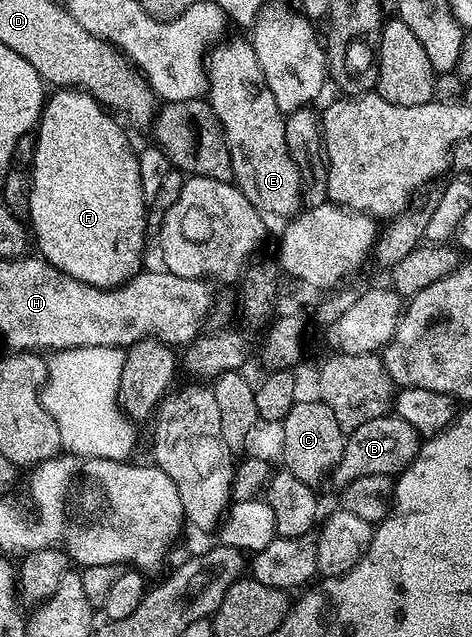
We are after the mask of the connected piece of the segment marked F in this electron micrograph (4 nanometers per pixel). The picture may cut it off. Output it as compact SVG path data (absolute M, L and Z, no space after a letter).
M76 89L54 90L45 100L35 128L37 144L31 152L33 184L29 187L28 219L32 238L37 238L40 258L92 287L120 287L143 267L147 200L139 185L137 151L124 133L122 124L106 108Z

